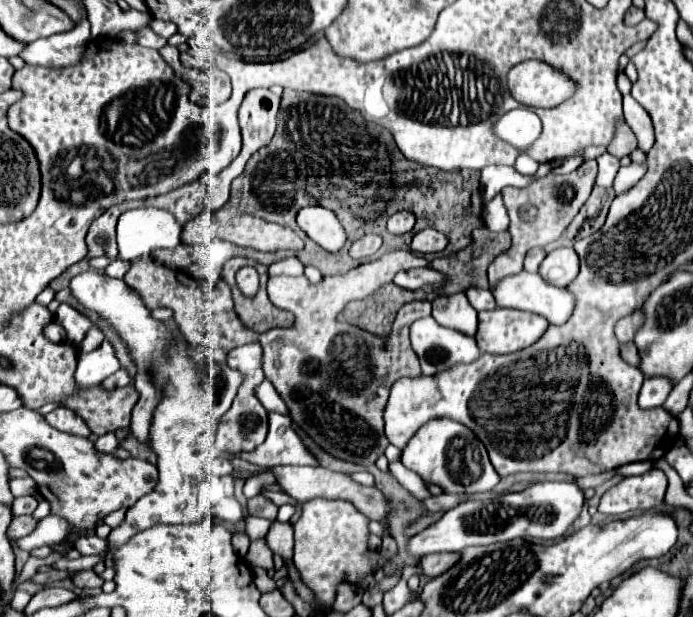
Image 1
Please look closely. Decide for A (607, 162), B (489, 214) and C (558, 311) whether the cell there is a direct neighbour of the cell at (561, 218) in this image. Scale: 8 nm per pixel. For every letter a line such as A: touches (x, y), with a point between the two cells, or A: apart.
A: touches (597, 169)
B: touches (506, 210)
C: touches (506, 276)

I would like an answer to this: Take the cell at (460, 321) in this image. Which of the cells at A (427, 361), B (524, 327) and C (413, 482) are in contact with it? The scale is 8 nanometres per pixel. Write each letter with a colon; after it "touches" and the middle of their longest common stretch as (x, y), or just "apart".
A: touches (451, 328)
B: touches (477, 324)
C: apart

